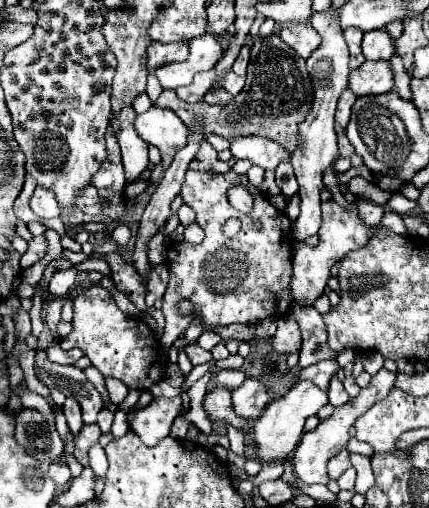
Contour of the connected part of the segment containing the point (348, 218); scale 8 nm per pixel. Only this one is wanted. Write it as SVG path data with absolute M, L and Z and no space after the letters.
M329 199L329 201L321 203L321 209L323 209L323 223L319 229L319 245L312 247L299 242L295 242L293 245L291 293L293 293L295 301L305 301L309 307L313 305L313 301L319 295L323 295L323 289L327 287L327 279L329 279L329 269L335 263L339 263L349 251L363 249L375 233L375 227L369 227L359 219L357 199L349 201L347 207L341 207L339 203Z

